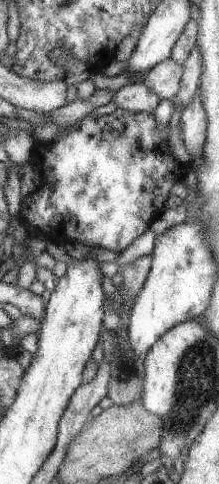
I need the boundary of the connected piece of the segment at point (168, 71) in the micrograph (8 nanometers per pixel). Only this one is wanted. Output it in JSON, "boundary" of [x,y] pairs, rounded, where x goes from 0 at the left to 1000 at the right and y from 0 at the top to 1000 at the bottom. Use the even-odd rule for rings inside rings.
{"boundary":[[[767,120],[703,134],[662,155],[653,176],[721,200],[721,209],[781,205],[826,180],[831,136]]]}

